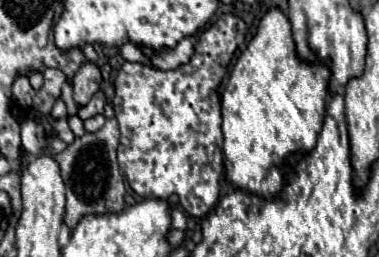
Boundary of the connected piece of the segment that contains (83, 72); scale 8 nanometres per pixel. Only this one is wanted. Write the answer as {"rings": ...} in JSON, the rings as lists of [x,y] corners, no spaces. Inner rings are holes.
{"rings":[[[83,63],[81,69],[73,77],[73,99],[75,99],[75,103],[79,107],[85,107],[85,103],[89,103],[89,99],[99,91],[99,83],[101,83],[99,67],[91,65],[91,63]]]}

